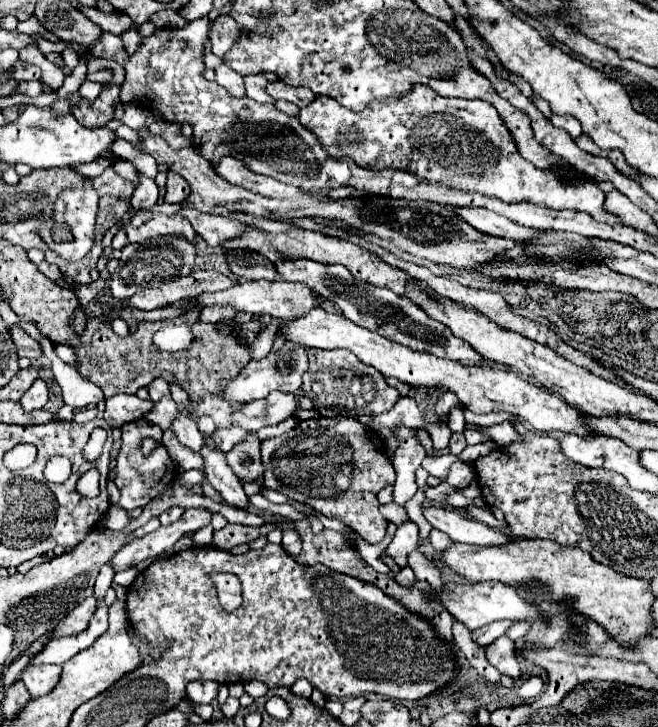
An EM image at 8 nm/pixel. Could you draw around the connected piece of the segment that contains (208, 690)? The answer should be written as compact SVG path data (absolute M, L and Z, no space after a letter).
M190 681L186 685L186 695L194 703L210 703L218 695L218 683L214 683L214 681Z

